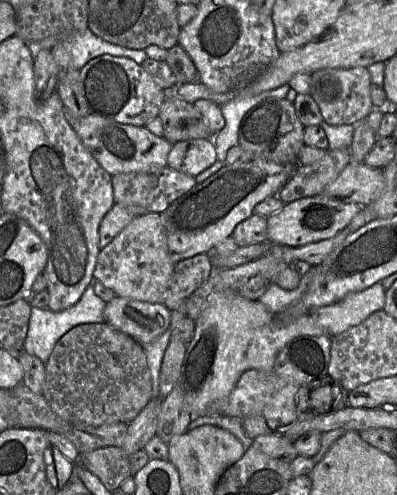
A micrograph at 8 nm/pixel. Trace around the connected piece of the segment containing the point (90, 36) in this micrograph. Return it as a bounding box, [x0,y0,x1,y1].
[69,28,148,71]

